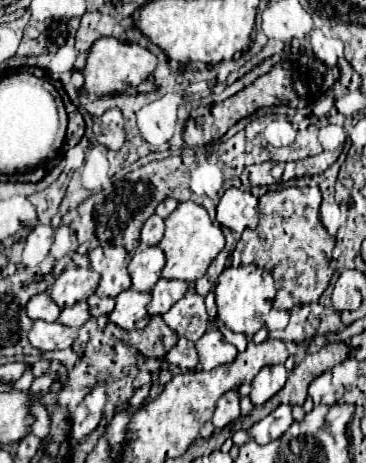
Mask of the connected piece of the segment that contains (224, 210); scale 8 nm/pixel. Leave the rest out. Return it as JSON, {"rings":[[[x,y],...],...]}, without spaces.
{"rings":[[[241,188],[225,190],[217,206],[217,222],[239,234],[245,228],[255,228],[259,222],[257,198],[249,190]]]}

